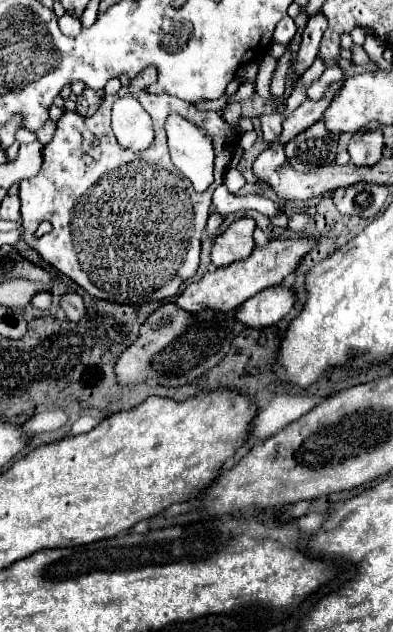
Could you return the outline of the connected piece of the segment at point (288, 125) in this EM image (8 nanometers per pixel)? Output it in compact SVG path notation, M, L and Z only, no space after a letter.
M331 85L331 89L327 89L325 97L319 101L311 101L305 99L291 115L285 117L283 121L283 133L281 133L281 143L289 143L297 133L301 133L303 129L309 129L309 125L313 125L315 121L319 121L331 101L331 97L335 97L335 93L341 89L341 85Z

